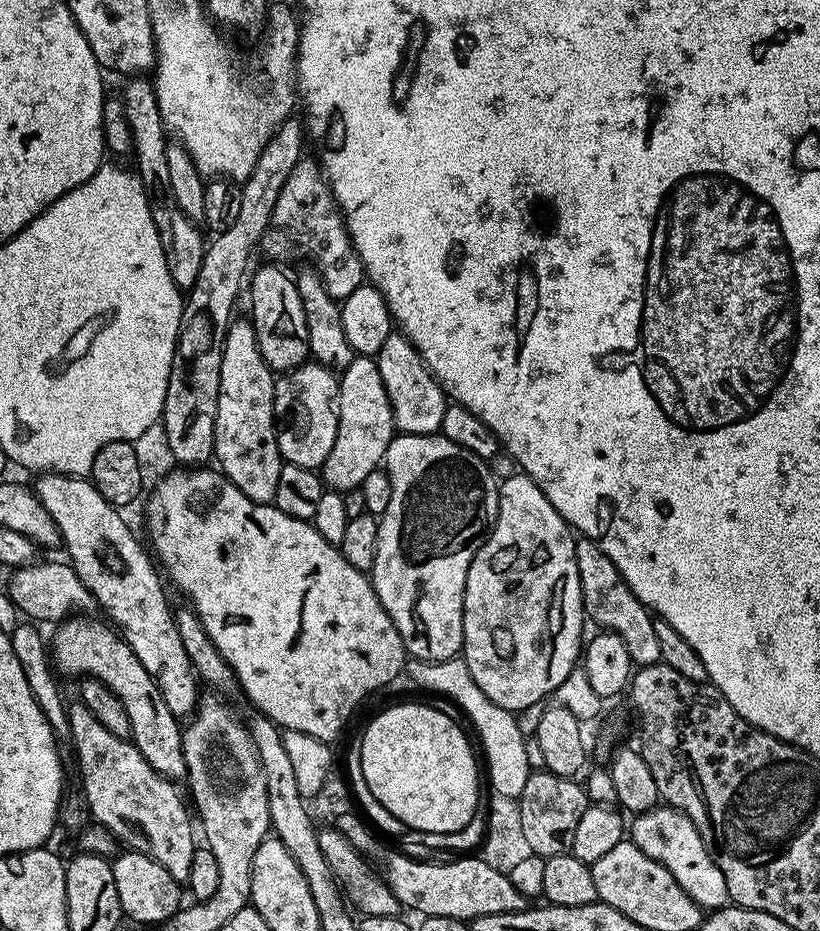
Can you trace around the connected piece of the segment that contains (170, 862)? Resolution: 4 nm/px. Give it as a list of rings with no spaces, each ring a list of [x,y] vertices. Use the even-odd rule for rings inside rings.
[[[79,700],[68,704],[69,737],[76,746],[80,776],[82,778],[82,798],[89,815],[107,829],[123,845],[135,852],[154,858],[159,865],[169,871],[170,876],[181,884],[187,883],[190,876],[191,859],[194,858],[198,844],[194,842],[194,830],[188,810],[178,794],[177,785],[164,777],[142,757],[140,749],[133,741],[114,735],[107,730],[86,709]]]

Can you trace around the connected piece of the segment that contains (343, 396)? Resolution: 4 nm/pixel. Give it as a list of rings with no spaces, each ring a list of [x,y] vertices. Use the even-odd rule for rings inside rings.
[[[356,356],[344,372],[339,373],[340,399],[336,402],[338,414],[338,438],[334,438],[334,447],[330,450],[330,458],[326,458],[322,469],[322,479],[333,492],[349,492],[366,482],[366,474],[370,474],[384,463],[384,455],[398,429],[392,417],[390,398],[386,398],[386,386],[382,382],[382,374],[378,374],[378,366],[371,356]]]

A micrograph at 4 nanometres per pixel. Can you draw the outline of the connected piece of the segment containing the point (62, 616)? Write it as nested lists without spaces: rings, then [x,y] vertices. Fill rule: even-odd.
[[[52,560],[49,564],[40,564],[41,562],[33,562],[24,565],[22,568],[17,568],[11,573],[12,576],[6,585],[8,596],[16,604],[17,613],[24,612],[29,621],[41,622],[40,620],[52,620],[51,622],[59,622],[69,619],[73,614],[88,614],[94,608],[94,601],[90,590],[86,590],[86,586],[82,582],[82,578],[78,578],[78,574],[72,569],[71,563],[63,562],[59,564],[58,561]]]

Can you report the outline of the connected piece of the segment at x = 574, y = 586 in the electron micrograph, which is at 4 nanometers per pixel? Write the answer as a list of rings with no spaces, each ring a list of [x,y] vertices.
[[[515,474],[499,481],[500,493],[498,494],[498,514],[492,527],[492,533],[486,538],[486,542],[474,554],[474,562],[470,562],[470,570],[466,574],[466,590],[464,591],[464,647],[462,649],[462,659],[470,670],[470,678],[478,682],[478,690],[494,702],[494,706],[502,706],[502,710],[513,714],[519,714],[530,706],[547,701],[555,693],[562,682],[566,682],[566,674],[570,674],[572,669],[577,667],[582,656],[582,641],[584,636],[584,603],[582,602],[582,590],[580,589],[580,579],[578,578],[578,562],[576,561],[577,537],[573,529],[568,527],[568,523],[550,506],[550,498],[538,490],[538,486],[529,476]]]

